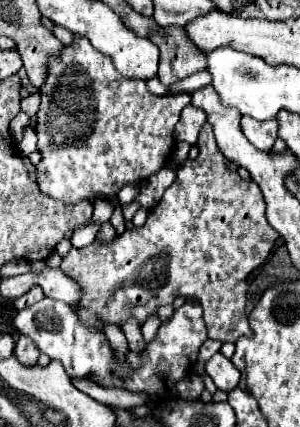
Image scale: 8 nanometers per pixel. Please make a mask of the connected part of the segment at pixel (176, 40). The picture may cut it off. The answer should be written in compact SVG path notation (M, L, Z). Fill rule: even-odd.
M161 27L161 31L151 33L149 39L155 41L161 51L163 85L171 85L205 69L205 59L193 43L189 43L183 27Z

